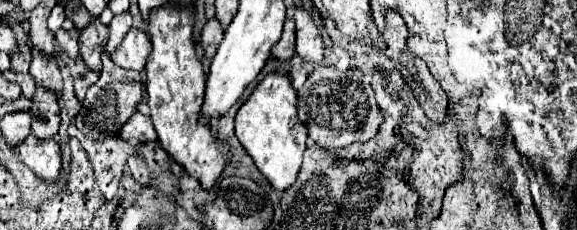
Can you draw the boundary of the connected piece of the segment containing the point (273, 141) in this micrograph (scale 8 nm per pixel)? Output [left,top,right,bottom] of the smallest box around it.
[236,72,308,190]

